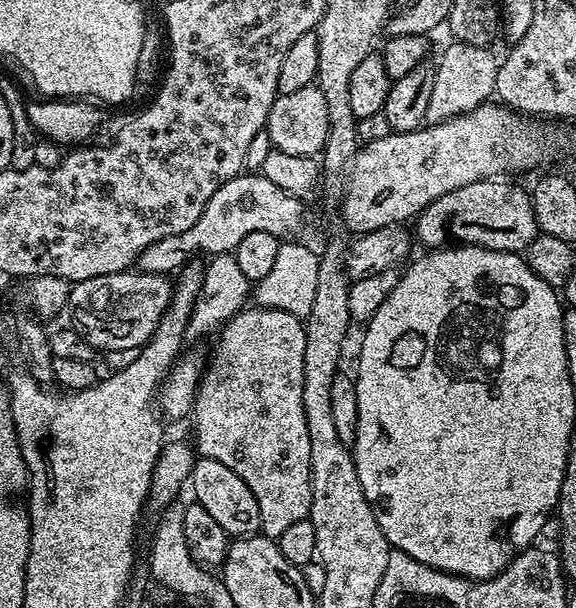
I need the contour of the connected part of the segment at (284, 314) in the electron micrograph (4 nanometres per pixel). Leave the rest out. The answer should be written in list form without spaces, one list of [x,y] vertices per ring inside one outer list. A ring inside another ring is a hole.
[[[252,308],[240,309],[218,334],[219,349],[231,353],[231,362],[215,357],[202,374],[193,402],[193,445],[202,456],[225,463],[229,471],[237,471],[245,479],[245,487],[253,491],[253,499],[261,507],[262,536],[277,539],[293,523],[301,523],[311,516],[309,427],[305,427],[305,407],[301,403],[305,383],[305,324],[298,314],[287,310]]]

